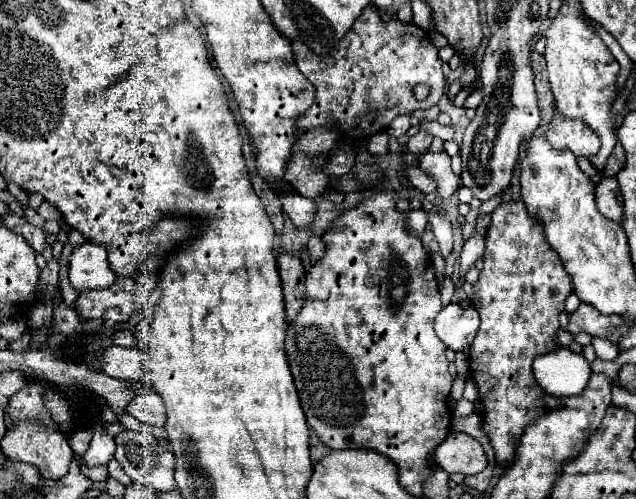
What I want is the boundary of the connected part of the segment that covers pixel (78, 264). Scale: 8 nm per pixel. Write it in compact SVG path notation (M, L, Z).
M91 241L73 249L69 257L69 281L77 293L111 287L115 275L107 261L107 251Z

